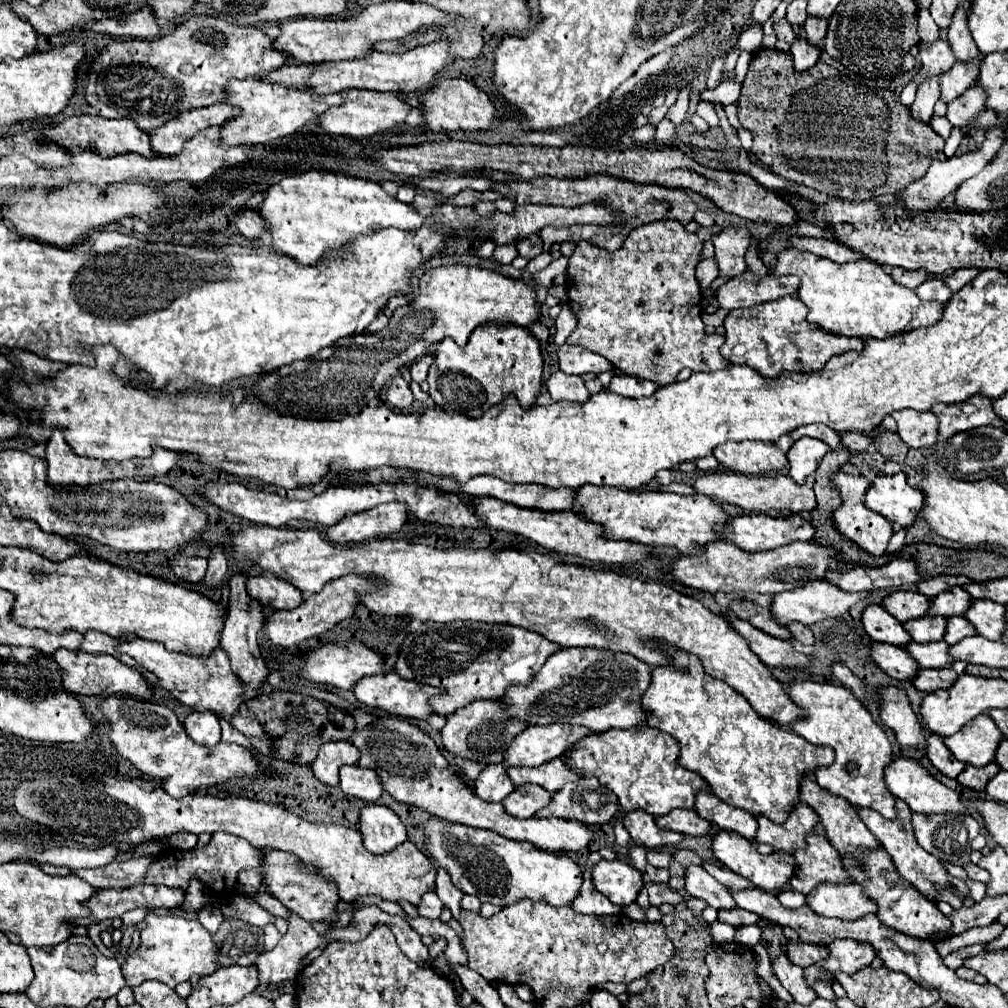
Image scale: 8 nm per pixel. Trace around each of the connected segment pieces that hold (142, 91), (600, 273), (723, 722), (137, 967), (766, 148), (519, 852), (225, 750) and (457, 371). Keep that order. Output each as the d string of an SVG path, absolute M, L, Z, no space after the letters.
M193 15L185 23L181 23L171 35L163 35L157 39L127 39L109 43L95 59L89 71L87 83L87 101L89 105L107 119L133 119L143 131L153 131L163 123L175 119L183 111L215 105L227 99L225 85L229 77L249 77L249 75L269 75L271 71L283 67L289 55L275 51L271 47L275 39L257 27L241 27L227 23L219 17L211 15Z
M655 221L635 227L617 251L605 251L585 241L577 243L575 255L569 259L565 281L569 307L577 317L577 329L567 337L567 345L579 345L599 353L615 369L651 379L657 385L673 383L677 373L685 367L691 371L717 371L729 367L727 359L719 353L725 339L721 335L707 335L701 321L701 287L695 281L695 265L701 261L701 247L701 239L695 233L687 233L683 225L675 221Z
M675 651L671 659L673 665L651 667L651 683L645 695L641 695L647 715L645 723L675 737L681 747L679 763L703 775L703 779L711 785L711 791L727 805L751 811L751 815L755 817L765 815L769 819L775 819L775 823L783 823L789 811L799 803L801 777L813 773L821 765L833 763L835 755L831 747L817 747L813 743L807 743L803 737L787 729L783 731L781 725L757 715L743 695L735 693L735 689L731 689L727 683L711 679L703 671L697 655L691 655L687 651Z
M153 915L145 917L147 927L141 931L141 945L137 955L127 957L123 963L123 975L129 987L137 987L143 981L159 981L175 987L181 981L189 981L191 975L211 975L219 969L215 963L217 947L213 935L197 921L187 921L175 915Z
M759 49L751 59L749 73L745 77L743 91L741 91L741 97L739 97L739 103L737 103L737 115L739 115L741 125L753 133L751 151L773 173L777 173L777 175L781 175L781 177L785 177L785 179L789 179L789 181L793 181L797 185L813 187L819 193L839 197L839 199L847 199L847 201L879 199L879 197L887 197L887 195L897 195L899 191L903 191L903 187L907 187L909 183L921 179L927 173L927 167L933 161L945 161L947 159L945 153L943 153L945 139L939 137L927 123L913 119L909 109L899 103L899 93L901 93L903 85L905 83L897 83L897 79L865 79L865 77L859 77L859 75L843 75L843 71L839 71L839 67L835 67L831 63L819 63L819 65L811 67L809 71L797 73L793 69L793 57L789 53L779 53L775 49Z
M431 817L423 827L423 835L431 859L435 859L437 865L449 873L451 883L463 893L479 897L481 903L505 907L521 899L531 899L553 907L563 907L573 903L583 881L581 869L565 853L551 853L537 849L531 843L509 841L493 831Z
M109 695L101 699L101 713L111 727L109 739L117 753L149 779L159 779L161 787L165 787L171 797L179 799L201 787L227 781L233 783L243 775L255 777L261 773L261 765L255 761L253 753L235 743L221 741L213 747L193 743L175 713L165 705L135 697Z
M483 323L471 333L469 343L463 349L453 339L443 339L437 345L435 361L429 369L427 381L429 381L429 395L443 411L461 413L465 417L481 417L489 407L501 403L509 393L517 397L523 409L531 409L541 391L541 375L543 375L543 357L539 351L539 341L527 327Z

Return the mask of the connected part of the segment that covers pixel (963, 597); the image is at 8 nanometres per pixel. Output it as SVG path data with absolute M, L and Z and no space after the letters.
M951 587L943 593L939 593L931 601L929 615L941 615L941 617L953 617L953 615L965 615L967 607L971 607L973 599L967 595L963 587Z

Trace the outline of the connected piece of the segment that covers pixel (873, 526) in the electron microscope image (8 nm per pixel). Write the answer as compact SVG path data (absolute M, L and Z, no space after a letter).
M841 471L835 473L831 477L831 481L839 489L839 495L843 499L843 505L833 513L833 525L835 525L835 529L843 537L847 537L849 541L853 541L861 551L865 551L869 555L875 555L875 557L883 555L885 549L887 549L887 543L889 543L889 539L893 535L893 525L883 515L873 513L871 509L865 507L863 501L865 501L865 493L867 493L867 489L869 489L871 483L863 475L853 477L853 475L847 475L847 473L841 473Z

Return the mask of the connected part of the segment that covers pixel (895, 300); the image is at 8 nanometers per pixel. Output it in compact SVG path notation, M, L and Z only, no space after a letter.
M781 249L777 251L771 275L797 275L801 279L797 295L809 309L807 321L841 335L885 339L907 331L909 325L911 329L935 325L943 315L943 307L939 303L923 303L913 289L895 285L891 275L879 263L871 263L869 259L833 263L809 251Z

